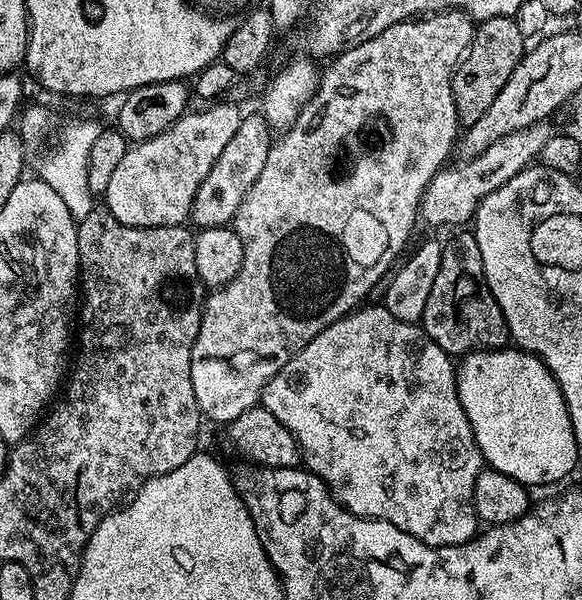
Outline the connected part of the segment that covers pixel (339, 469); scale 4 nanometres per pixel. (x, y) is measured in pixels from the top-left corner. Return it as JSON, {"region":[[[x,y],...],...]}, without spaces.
{"region":[[[383,304],[367,306],[364,310],[356,308],[345,317],[329,324],[329,328],[325,328],[317,336],[313,336],[309,344],[305,344],[284,366],[279,367],[279,371],[265,384],[261,405],[269,412],[273,412],[273,416],[277,416],[277,420],[281,420],[281,424],[285,424],[289,432],[293,432],[299,445],[302,465],[327,485],[332,498],[336,498],[346,510],[362,518],[385,520],[401,528],[401,532],[430,546],[456,546],[474,538],[480,529],[481,523],[475,516],[473,499],[475,477],[485,468],[483,453],[477,448],[477,440],[473,436],[469,416],[465,416],[465,410],[459,403],[455,383],[456,369],[452,355],[446,354],[423,331],[422,325],[397,320],[397,316],[393,316],[393,312],[389,312]]]}

